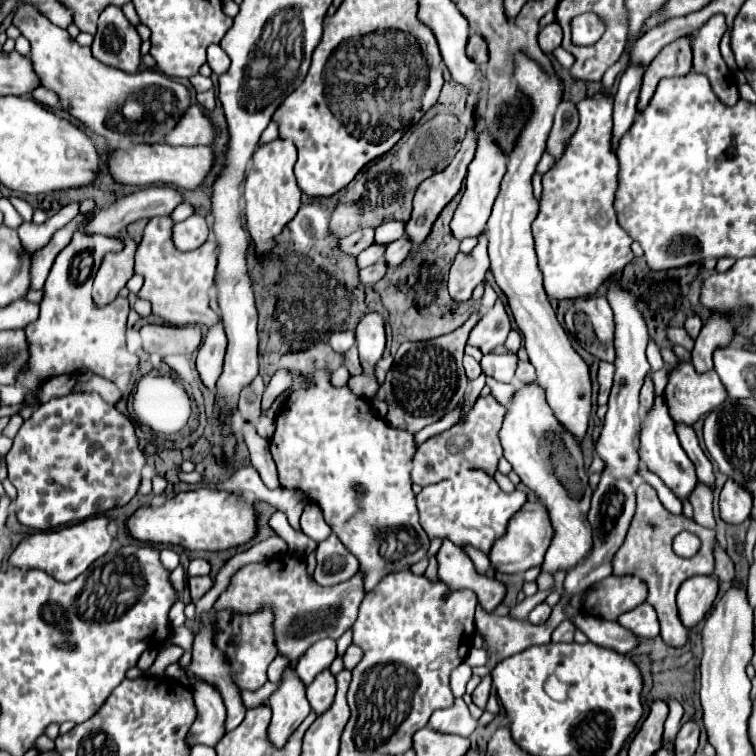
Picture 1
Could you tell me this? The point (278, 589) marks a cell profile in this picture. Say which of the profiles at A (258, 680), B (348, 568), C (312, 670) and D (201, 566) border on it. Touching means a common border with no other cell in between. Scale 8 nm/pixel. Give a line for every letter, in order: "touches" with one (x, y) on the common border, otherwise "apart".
A: touches (271, 623)
B: touches (336, 583)
C: touches (314, 643)
D: apart

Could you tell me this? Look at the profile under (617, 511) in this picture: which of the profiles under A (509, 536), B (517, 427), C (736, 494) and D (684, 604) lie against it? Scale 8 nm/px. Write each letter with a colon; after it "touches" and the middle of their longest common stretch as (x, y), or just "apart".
A: apart
B: touches (591, 533)
C: apart
D: apart

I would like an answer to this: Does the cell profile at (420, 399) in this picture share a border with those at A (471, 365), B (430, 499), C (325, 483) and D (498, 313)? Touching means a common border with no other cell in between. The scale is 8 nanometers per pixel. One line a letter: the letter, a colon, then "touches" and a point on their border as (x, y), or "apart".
A: touches (464, 368)
B: apart
C: touches (397, 427)
D: touches (473, 327)

